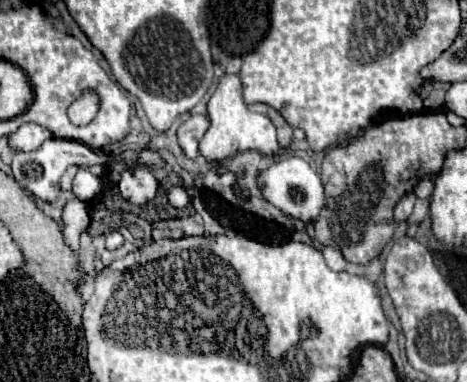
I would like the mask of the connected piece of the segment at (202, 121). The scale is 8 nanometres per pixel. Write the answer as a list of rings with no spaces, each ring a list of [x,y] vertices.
[[[192,115],[178,129],[178,143],[184,149],[186,157],[194,159],[198,155],[198,139],[206,133],[208,119],[206,115]]]

